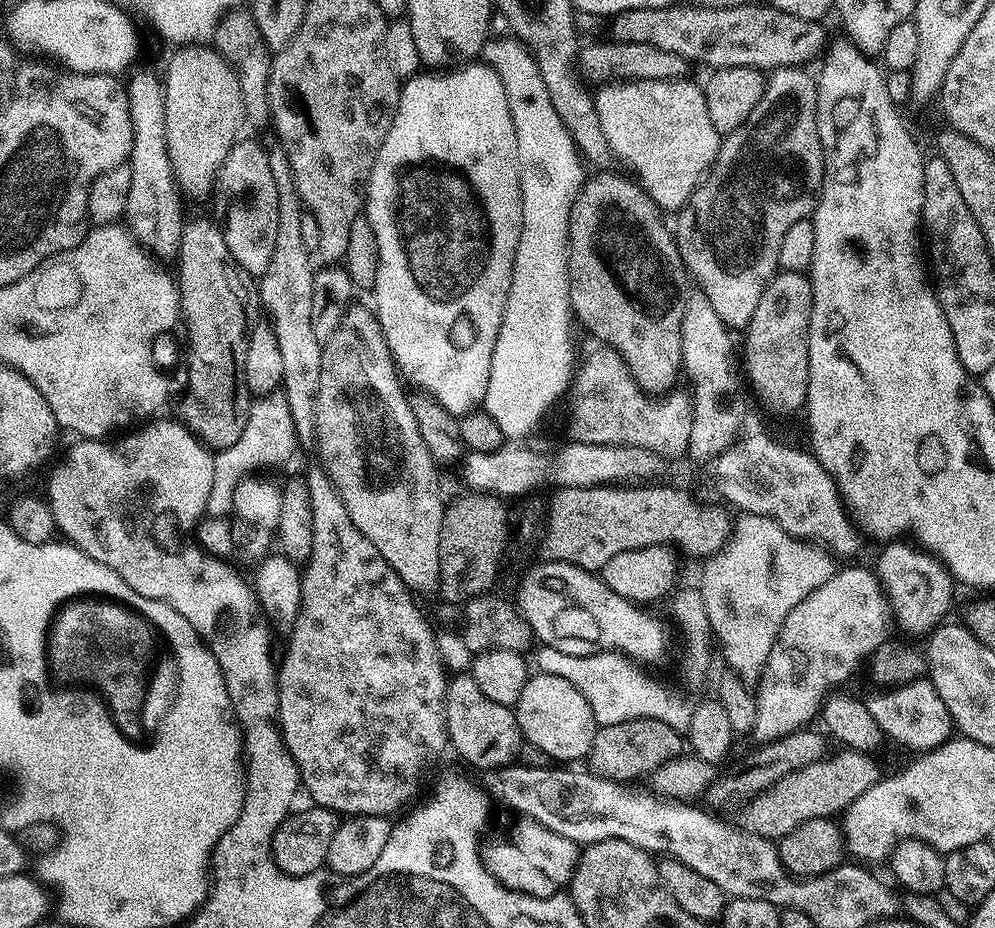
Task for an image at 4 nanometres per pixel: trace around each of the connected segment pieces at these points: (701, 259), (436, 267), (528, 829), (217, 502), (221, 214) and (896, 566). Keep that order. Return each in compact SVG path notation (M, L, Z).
M800 66L771 69L758 106L754 106L754 110L750 110L750 118L746 118L746 122L742 122L742 126L738 126L738 130L727 133L721 139L716 161L708 169L704 179L696 185L691 198L686 201L683 208L679 209L677 216L680 217L676 220L676 228L674 224L676 249L680 252L680 258L684 262L687 273L691 279L693 276L700 283L697 284L699 291L704 292L706 298L710 298L710 306L714 306L718 318L722 318L722 322L732 330L736 330L736 328L747 329L750 318L754 318L754 310L758 310L758 298L762 298L765 286L771 282L780 268L778 250L782 250L782 237L786 235L786 230L790 230L790 226L794 226L794 222L809 219L816 211L820 183L824 180L824 151L822 150L822 142L818 138L818 122L816 121L817 81L814 79L813 73L811 76L810 73L804 71L808 70Z
M468 62L463 66L453 67L451 70L428 70L423 74L416 74L411 78L403 81L400 90L400 101L396 107L396 113L392 116L392 124L388 128L388 133L384 135L382 146L378 150L378 154L374 158L374 166L371 174L368 175L368 183L366 185L366 215L370 226L374 226L374 238L378 238L378 278L374 295L376 295L376 304L374 303L374 311L377 320L380 322L380 329L388 343L388 349L392 352L392 359L396 363L396 367L401 377L405 381L408 380L417 389L423 390L438 401L442 406L446 406L446 410L450 410L453 416L459 418L466 415L468 412L477 411L484 403L484 395L486 394L486 386L490 382L490 362L494 354L494 346L498 338L498 330L502 326L502 318L506 310L506 298L510 294L510 278L514 270L514 254L518 250L518 238L522 230L522 202L520 201L520 170L519 162L520 155L518 154L518 142L514 134L514 122L510 118L510 108L506 92L502 86L502 80L498 78L498 74L493 68L489 68L483 62Z
M517 819L517 824L505 836L492 840L488 848L481 847L480 859L495 880L511 892L523 892L526 896L555 896L567 889L580 857L580 848L570 838L554 834L537 820Z
M273 394L266 399L253 403L248 410L246 426L242 426L242 434L234 446L219 449L213 455L214 486L210 486L210 498L206 509L208 516L227 517L232 509L232 494L235 486L248 473L260 470L263 464L280 464L292 456L298 447L294 420L290 418L290 408L283 395Z
M237 139L230 154L226 154L212 185L210 201L235 267L237 264L252 278L259 278L270 266L270 254L274 254L274 242L278 239L278 186L274 186L265 147L244 139Z
M888 542L883 545L880 557L874 563L876 577L892 602L895 621L908 632L931 633L945 619L952 608L952 573L943 561L923 547L904 542Z

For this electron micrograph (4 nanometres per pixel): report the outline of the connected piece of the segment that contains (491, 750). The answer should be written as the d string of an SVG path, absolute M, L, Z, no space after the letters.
M471 674L451 677L444 695L444 713L448 727L448 743L468 764L479 770L495 770L513 763L522 745L520 727L512 708L486 698Z

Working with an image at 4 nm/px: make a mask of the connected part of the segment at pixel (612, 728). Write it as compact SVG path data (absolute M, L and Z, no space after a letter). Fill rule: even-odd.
M634 718L597 727L592 748L586 757L587 767L595 774L619 784L640 782L643 776L659 773L671 760L679 760L686 740L677 729L654 718Z

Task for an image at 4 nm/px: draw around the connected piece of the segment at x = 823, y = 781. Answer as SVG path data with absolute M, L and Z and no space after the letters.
M852 748L836 751L840 752L834 753L833 756L832 753L825 755L824 759L818 762L810 762L810 766L802 766L802 770L794 770L794 774L786 774L786 778L782 778L773 788L769 788L763 795L752 801L750 812L753 812L756 817L753 818L751 827L758 835L766 837L767 840L779 842L796 827L802 826L804 822L809 822L811 819L839 817L845 808L852 805L854 798L866 794L870 786L874 786L882 779L880 764L875 760L874 755L855 752Z

